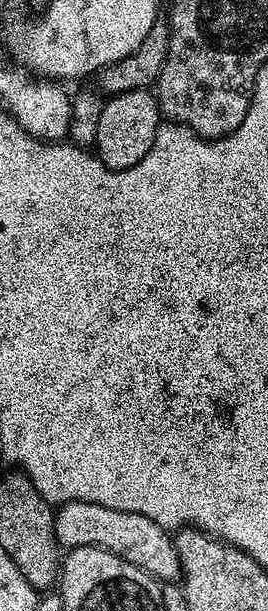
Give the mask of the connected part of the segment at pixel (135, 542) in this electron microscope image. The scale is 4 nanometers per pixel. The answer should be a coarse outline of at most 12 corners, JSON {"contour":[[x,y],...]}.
{"contour":[[84,501],[54,516],[62,549],[102,547],[162,585],[182,578],[171,532]]}

